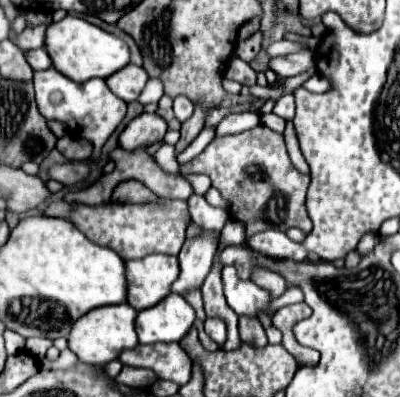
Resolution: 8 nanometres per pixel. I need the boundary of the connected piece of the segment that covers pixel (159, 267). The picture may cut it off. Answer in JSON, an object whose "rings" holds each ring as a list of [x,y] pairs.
{"rings":[[[146,255],[142,259],[124,261],[126,267],[126,301],[136,311],[148,309],[162,301],[170,293],[170,285],[176,279],[178,259],[170,255]]]}

